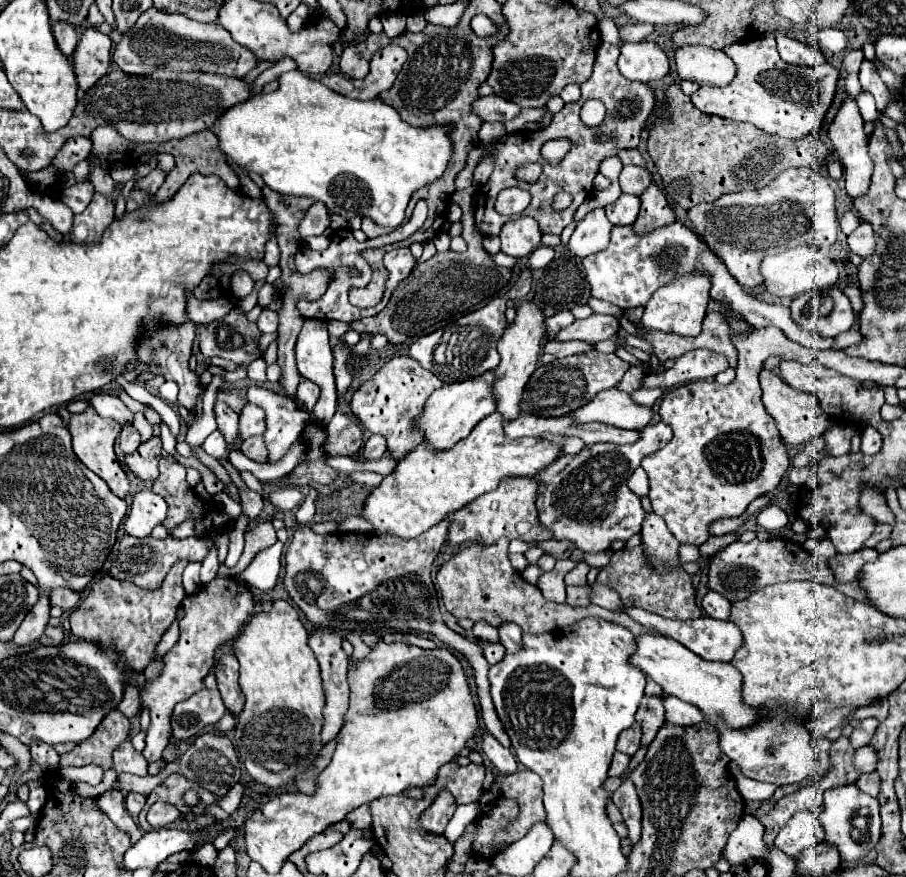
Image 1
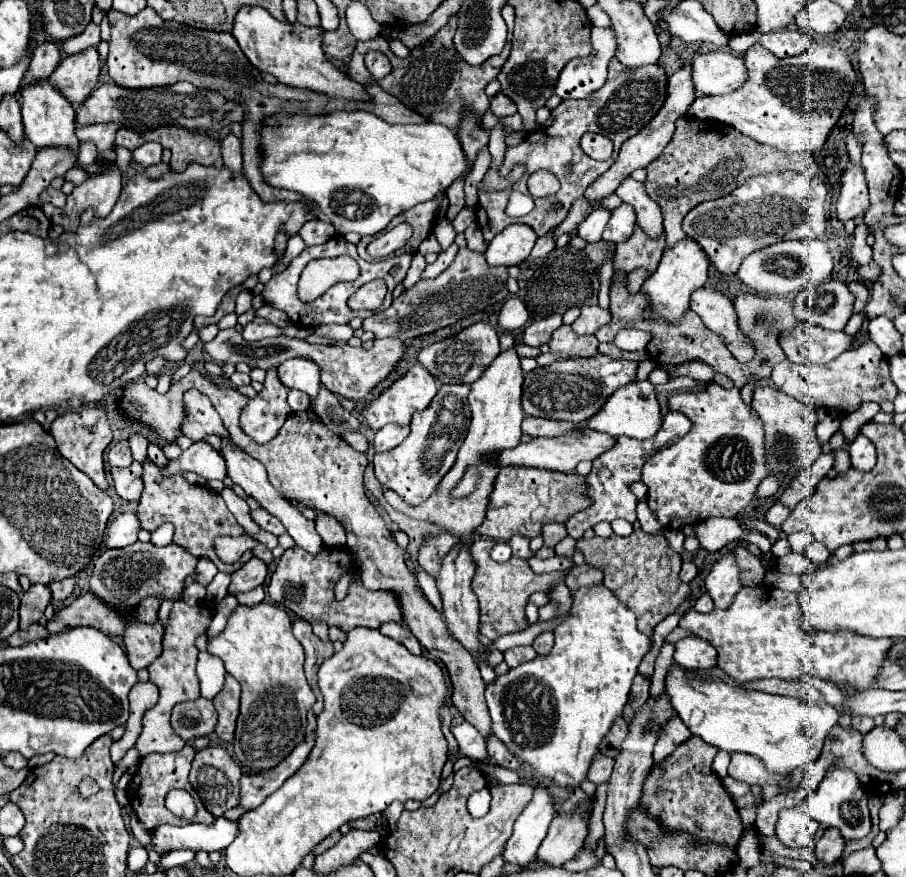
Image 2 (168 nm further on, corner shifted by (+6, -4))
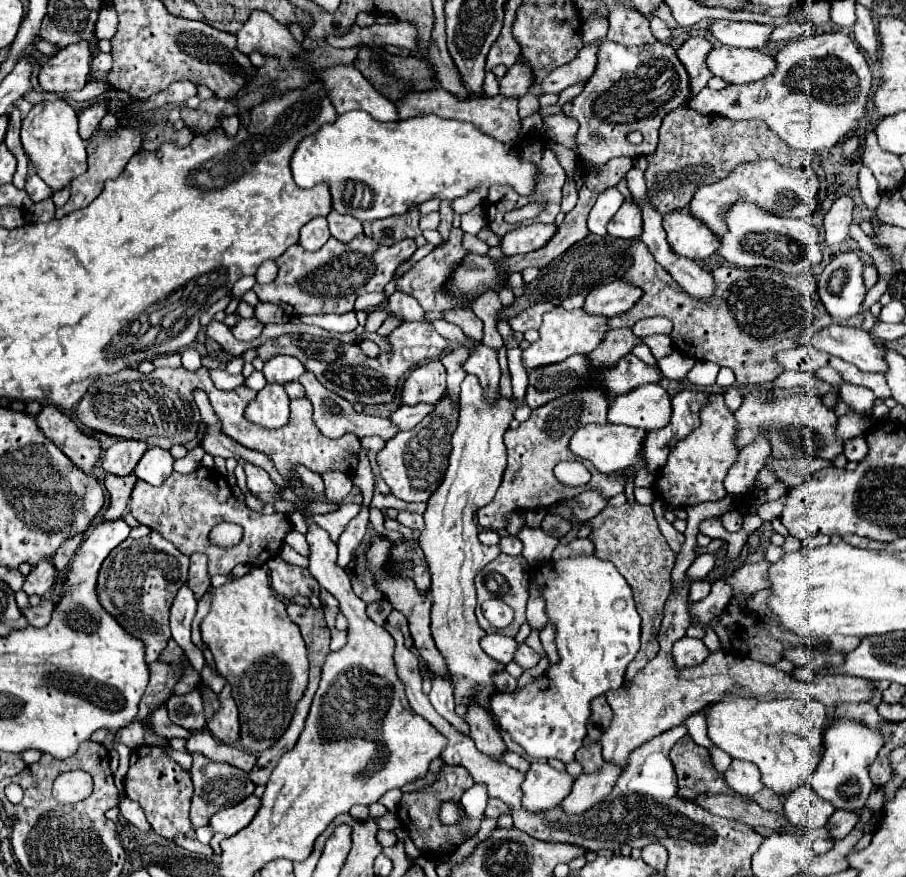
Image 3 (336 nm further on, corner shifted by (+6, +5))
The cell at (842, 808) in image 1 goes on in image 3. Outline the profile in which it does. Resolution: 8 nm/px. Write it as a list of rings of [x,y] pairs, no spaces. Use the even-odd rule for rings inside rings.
[[[831,720],[823,734],[823,758],[813,774],[813,788],[815,792],[831,802],[835,808],[847,808],[847,810],[863,810],[867,796],[873,788],[873,782],[869,778],[869,766],[877,758],[877,752],[883,746],[883,734],[877,728],[869,728],[867,724],[859,720]]]

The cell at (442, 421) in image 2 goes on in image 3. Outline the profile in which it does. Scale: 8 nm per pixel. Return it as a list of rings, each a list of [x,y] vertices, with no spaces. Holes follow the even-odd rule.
[[[445,396],[437,402],[435,412],[425,416],[415,428],[399,432],[385,448],[377,454],[379,472],[389,486],[391,494],[403,502],[427,502],[431,492],[439,488],[443,472],[447,470],[447,456],[451,452],[451,434],[457,428],[459,412],[451,406],[451,400]]]

